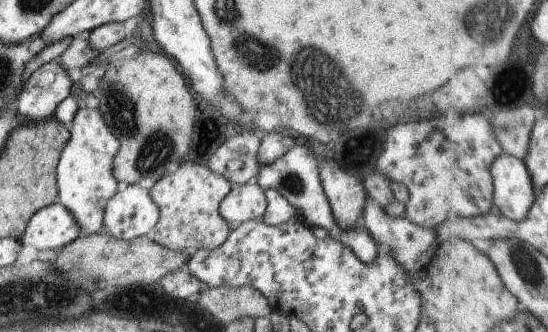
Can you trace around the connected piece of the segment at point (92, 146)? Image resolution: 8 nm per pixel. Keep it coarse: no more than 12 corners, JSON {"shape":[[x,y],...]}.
{"shape":[[77,108],[57,200],[98,234],[119,148],[99,110]]}

